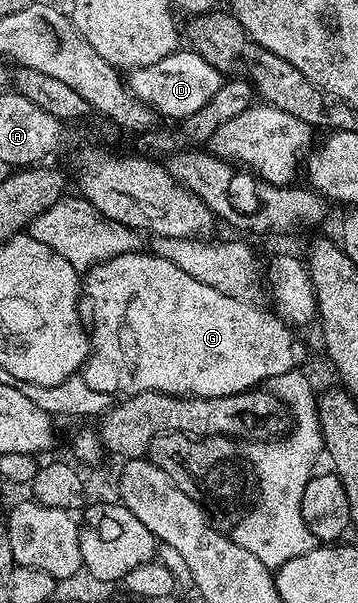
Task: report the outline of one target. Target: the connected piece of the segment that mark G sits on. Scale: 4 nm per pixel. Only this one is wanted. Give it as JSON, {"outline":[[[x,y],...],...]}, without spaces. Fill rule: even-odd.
{"outline":[[[145,249],[128,251],[119,257],[111,257],[102,263],[94,263],[88,271],[84,272],[83,307],[87,312],[88,322],[91,324],[91,350],[85,361],[83,376],[92,389],[97,389],[112,397],[128,397],[144,391],[158,391],[168,395],[194,395],[210,399],[211,397],[223,397],[224,395],[234,395],[240,391],[248,391],[264,384],[261,383],[264,379],[265,382],[271,381],[283,373],[296,371],[302,366],[300,363],[305,359],[305,347],[297,340],[297,335],[293,332],[296,330],[280,315],[272,310],[269,312],[264,311],[261,307],[256,307],[249,299],[236,299],[230,295],[219,293],[219,289],[215,289],[211,285],[203,285],[203,281],[191,277],[191,273],[183,273],[183,269],[179,269],[179,265],[175,265],[170,259],[165,259],[156,253],[148,255],[147,251]]]}

